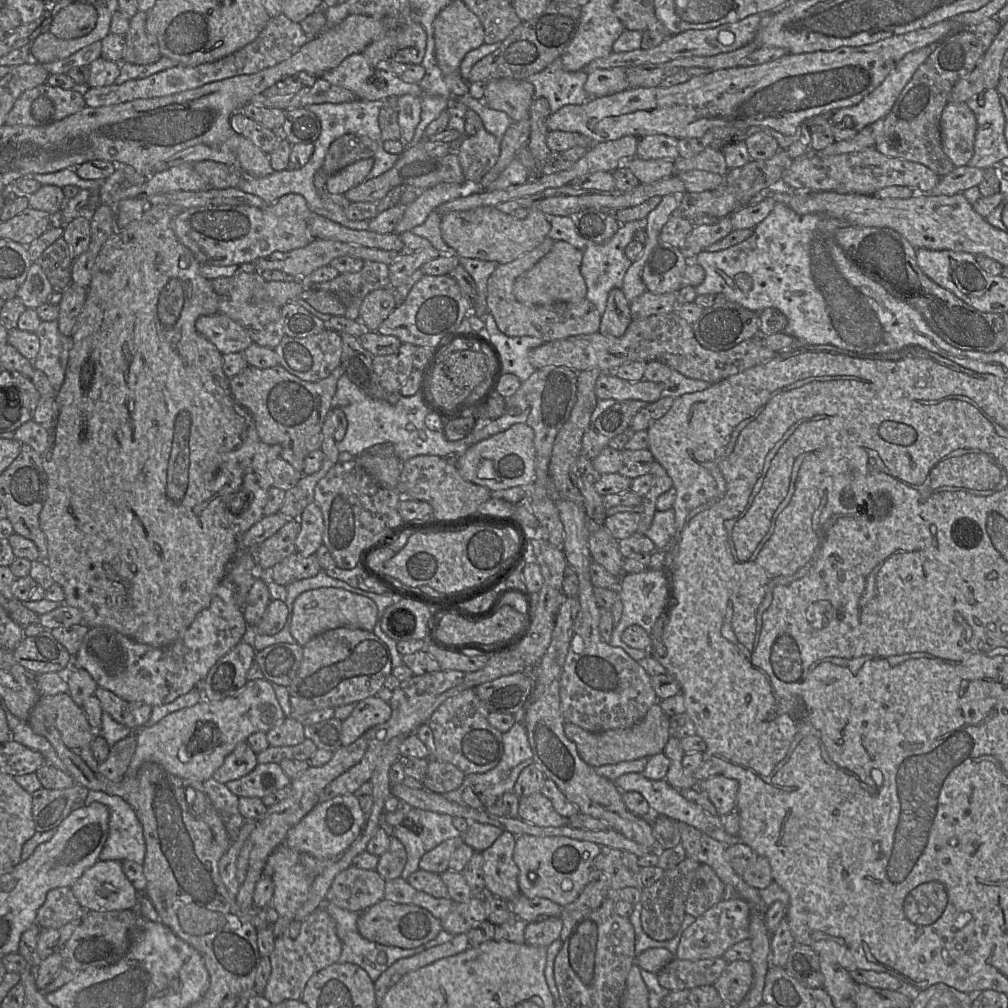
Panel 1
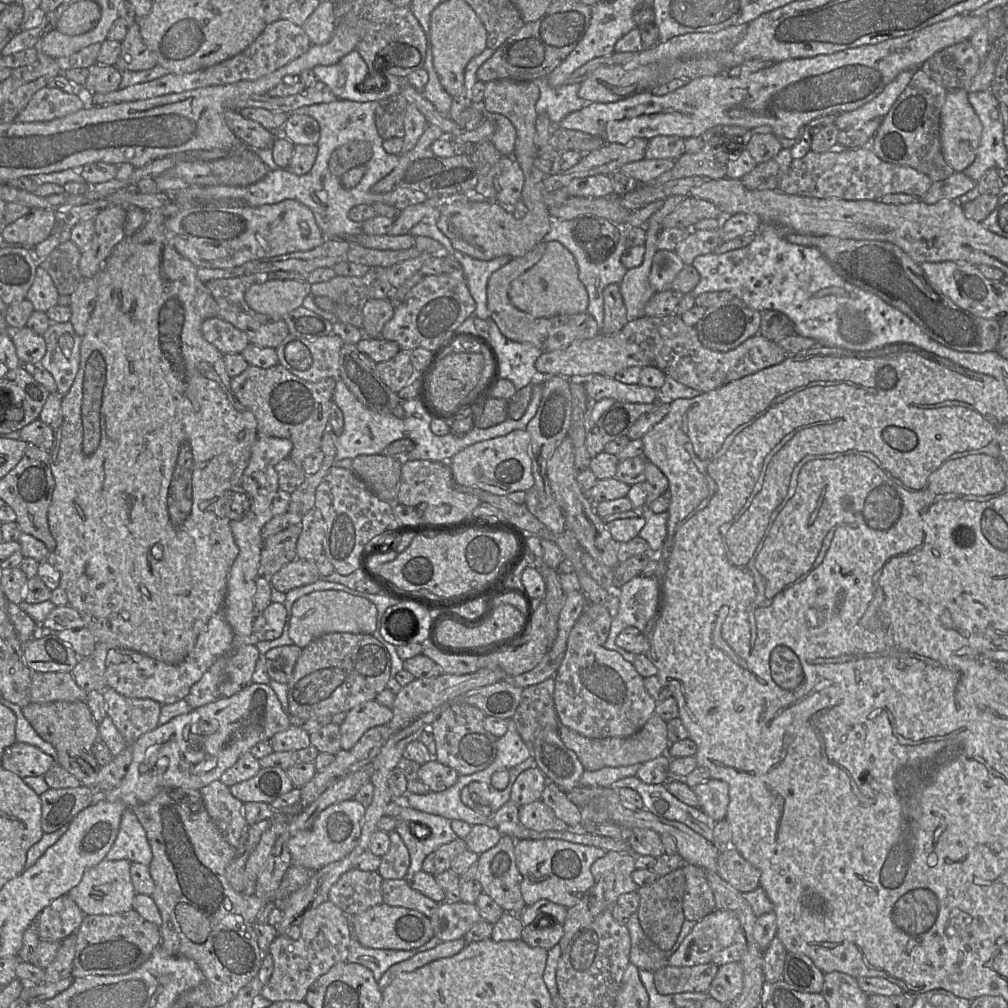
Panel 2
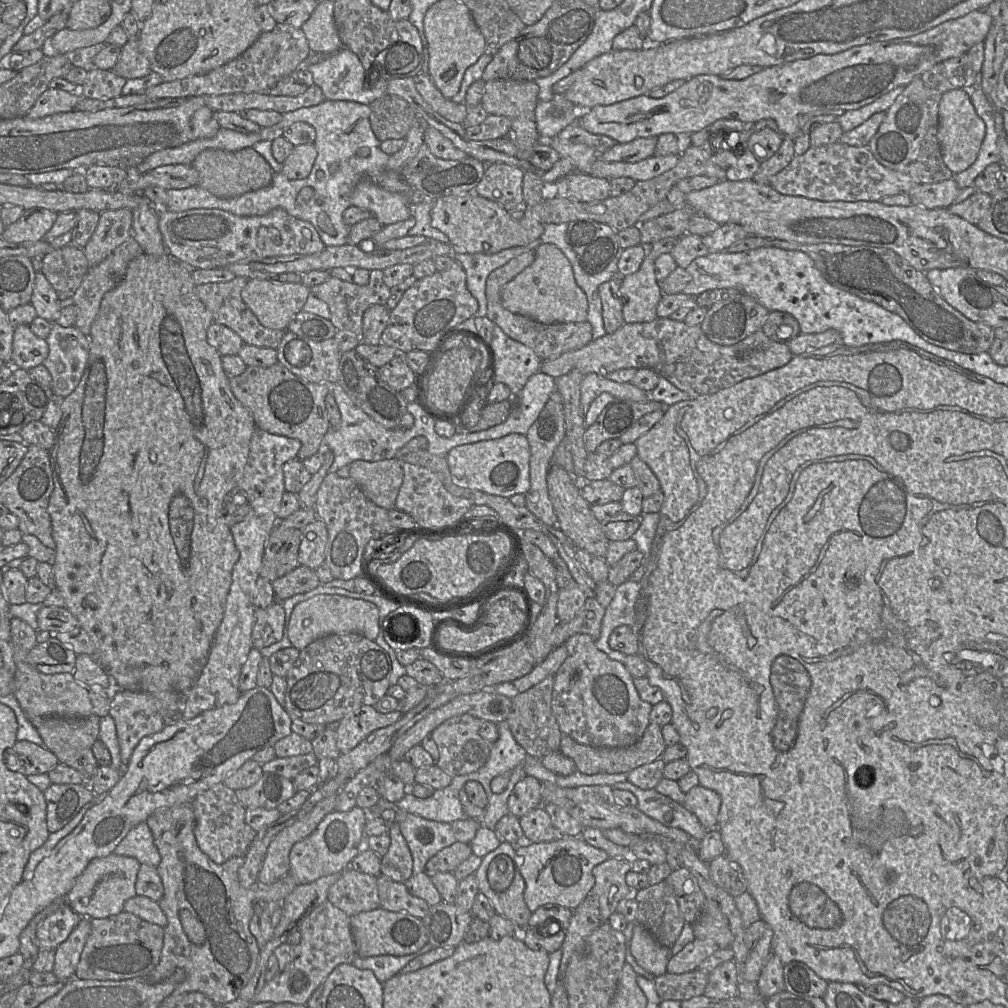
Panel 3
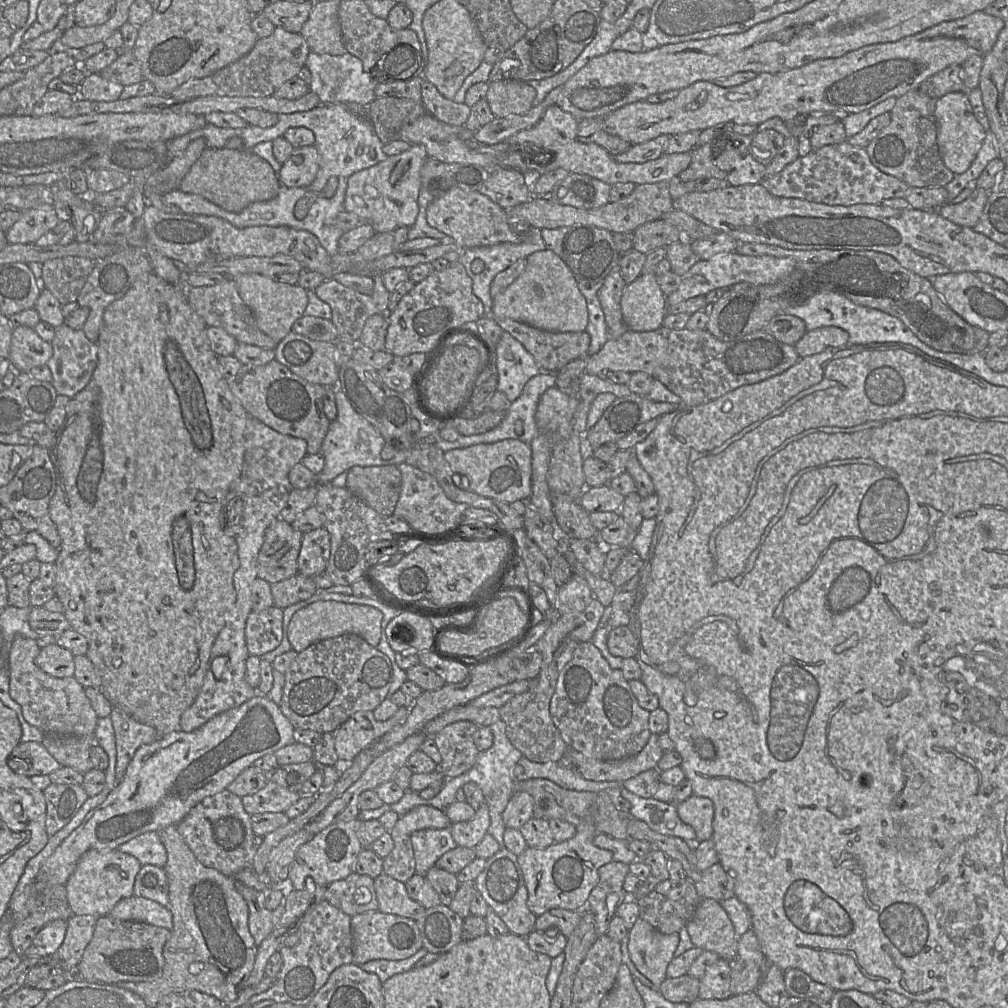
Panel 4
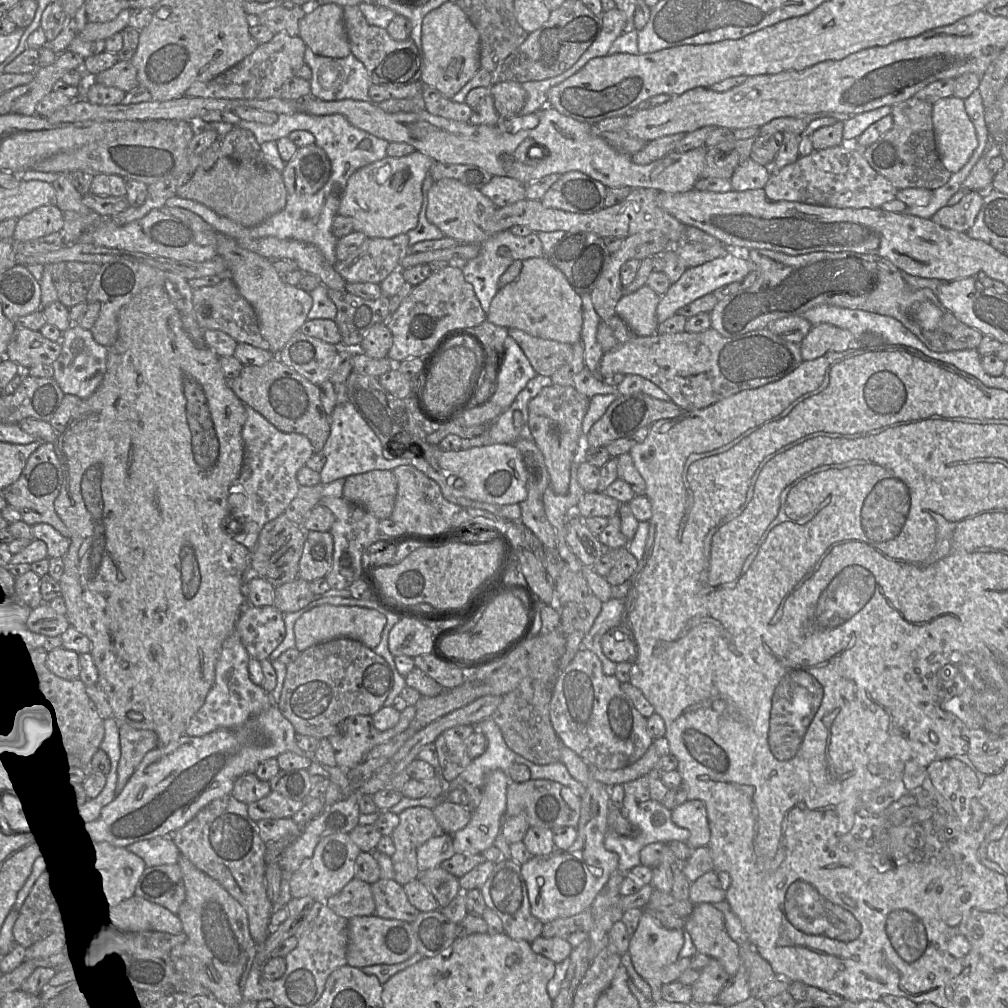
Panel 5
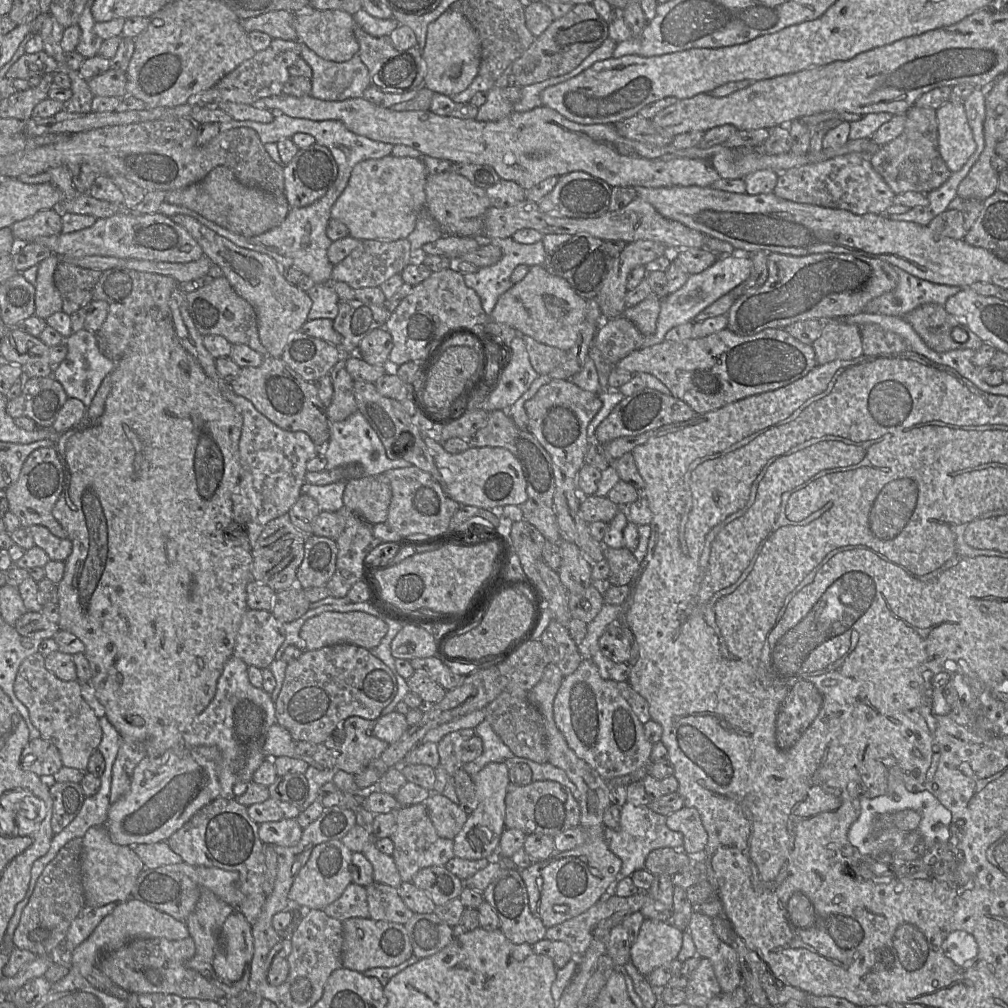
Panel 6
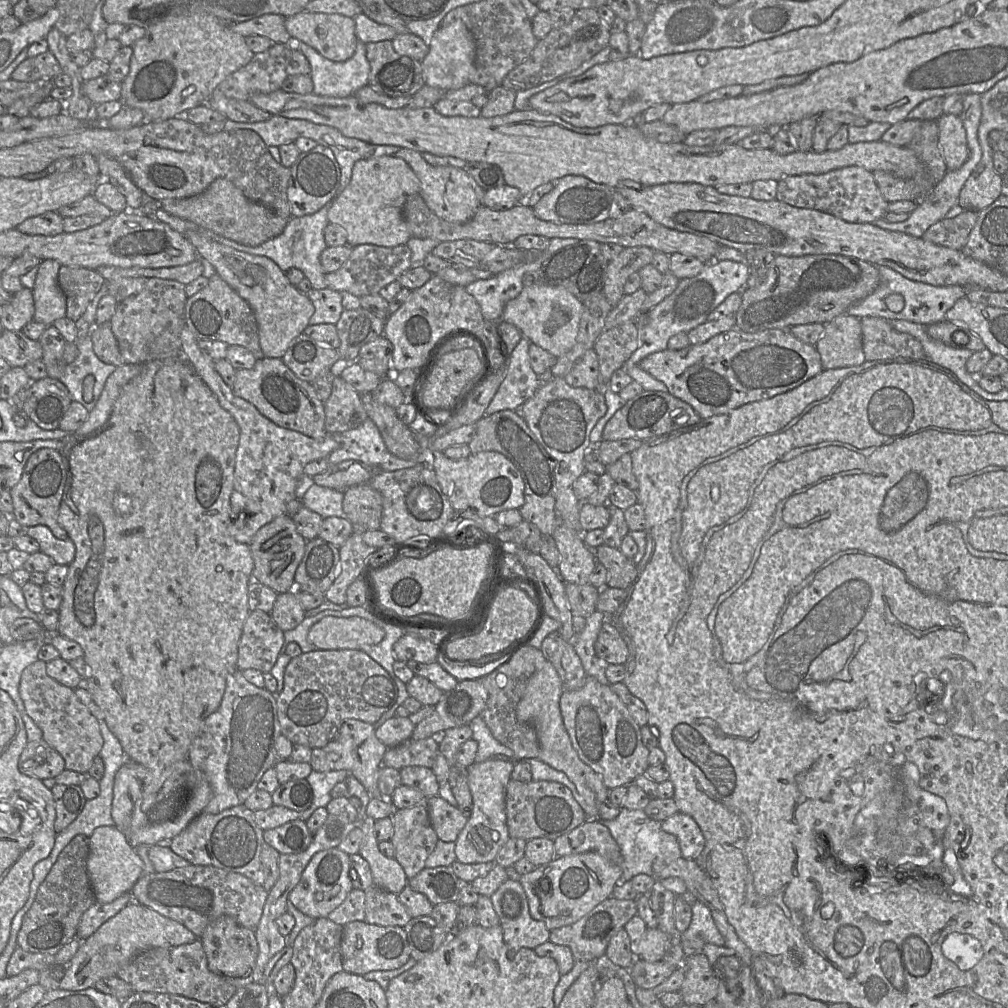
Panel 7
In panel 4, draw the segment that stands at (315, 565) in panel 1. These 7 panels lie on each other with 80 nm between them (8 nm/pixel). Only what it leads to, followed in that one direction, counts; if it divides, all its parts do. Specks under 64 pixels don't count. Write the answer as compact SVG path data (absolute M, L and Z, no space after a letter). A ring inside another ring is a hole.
M300 572L271 584L274 605L281 609L310 598L316 590L314 578Z

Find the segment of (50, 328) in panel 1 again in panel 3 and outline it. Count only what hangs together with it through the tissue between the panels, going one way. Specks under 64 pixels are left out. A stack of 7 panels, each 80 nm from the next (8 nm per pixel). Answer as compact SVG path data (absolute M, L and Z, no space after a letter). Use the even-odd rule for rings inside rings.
M52 324L46 338L49 354L42 363L52 376L54 394L66 397L79 384L89 357L90 341L76 326Z

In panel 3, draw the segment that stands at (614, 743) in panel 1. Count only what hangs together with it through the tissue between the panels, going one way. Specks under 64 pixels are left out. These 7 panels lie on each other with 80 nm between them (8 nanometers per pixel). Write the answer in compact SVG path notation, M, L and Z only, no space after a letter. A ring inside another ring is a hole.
M650 722L642 738L626 748L592 747L579 744L571 737L562 734L560 752L570 758L577 770L586 775L630 773L634 769L659 759L666 749L662 728Z

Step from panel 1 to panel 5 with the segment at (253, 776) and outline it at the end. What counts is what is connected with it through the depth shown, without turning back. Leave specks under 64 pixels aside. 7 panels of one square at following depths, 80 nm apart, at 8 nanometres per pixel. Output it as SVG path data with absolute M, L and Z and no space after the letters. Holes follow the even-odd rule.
M271 791L264 798L247 804L248 815L258 822L261 819L291 818L303 805L286 798L277 792Z

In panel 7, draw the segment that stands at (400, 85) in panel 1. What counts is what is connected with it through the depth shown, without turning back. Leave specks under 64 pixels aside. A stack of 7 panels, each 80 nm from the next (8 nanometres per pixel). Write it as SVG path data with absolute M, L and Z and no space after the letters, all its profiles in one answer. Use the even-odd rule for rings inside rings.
M358 41L354 55L344 62L329 60L303 42L295 42L295 47L310 63L313 94L345 98L369 85L370 64L366 57L365 43L362 41Z

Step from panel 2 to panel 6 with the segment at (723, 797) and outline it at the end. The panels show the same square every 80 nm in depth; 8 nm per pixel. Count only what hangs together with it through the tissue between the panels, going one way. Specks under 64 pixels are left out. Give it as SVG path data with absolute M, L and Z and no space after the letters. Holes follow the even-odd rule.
M684 806L667 816L666 825L669 829L682 833L684 838L682 850L686 854L691 857L703 854L708 842L708 834L696 808Z

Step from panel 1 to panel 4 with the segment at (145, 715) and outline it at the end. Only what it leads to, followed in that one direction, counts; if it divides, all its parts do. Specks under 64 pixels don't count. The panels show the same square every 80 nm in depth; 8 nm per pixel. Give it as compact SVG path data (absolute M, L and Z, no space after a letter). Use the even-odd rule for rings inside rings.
M113 707L110 713L116 742L116 777L120 781L137 749L159 738L152 726L142 724L120 708Z

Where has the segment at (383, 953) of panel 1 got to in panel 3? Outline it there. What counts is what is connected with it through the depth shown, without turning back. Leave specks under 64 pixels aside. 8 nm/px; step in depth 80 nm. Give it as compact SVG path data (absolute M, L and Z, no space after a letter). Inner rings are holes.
M426 943L418 951L404 956L394 955L379 955L371 957L356 956L351 964L358 969L371 970L379 982L385 983L393 976L400 973L403 967L407 965L410 961L430 951L433 948L434 947L431 944Z

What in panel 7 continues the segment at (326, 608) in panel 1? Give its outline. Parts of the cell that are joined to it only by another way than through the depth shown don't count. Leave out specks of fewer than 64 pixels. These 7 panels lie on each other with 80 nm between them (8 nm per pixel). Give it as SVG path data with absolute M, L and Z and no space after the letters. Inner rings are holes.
M325 616L307 634L308 641L317 650L362 650L377 645L384 637L384 629L359 616Z

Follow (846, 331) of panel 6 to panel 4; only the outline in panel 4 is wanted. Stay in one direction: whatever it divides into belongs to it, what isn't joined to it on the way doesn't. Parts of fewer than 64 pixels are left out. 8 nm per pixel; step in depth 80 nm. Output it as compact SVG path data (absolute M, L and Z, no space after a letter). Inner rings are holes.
M827 326L807 331L794 345L800 358L822 352L826 348L846 346L848 333L842 328Z

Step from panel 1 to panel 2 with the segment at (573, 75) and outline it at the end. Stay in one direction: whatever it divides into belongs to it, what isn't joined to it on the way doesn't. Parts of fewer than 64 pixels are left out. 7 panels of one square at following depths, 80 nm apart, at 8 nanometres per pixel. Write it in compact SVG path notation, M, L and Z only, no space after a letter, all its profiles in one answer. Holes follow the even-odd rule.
M540 77L533 82L538 86L540 95L536 103L537 114L546 114L552 127L558 127L562 119L568 114L578 111L591 102L578 96L580 84L565 83L559 87L552 87L547 77Z

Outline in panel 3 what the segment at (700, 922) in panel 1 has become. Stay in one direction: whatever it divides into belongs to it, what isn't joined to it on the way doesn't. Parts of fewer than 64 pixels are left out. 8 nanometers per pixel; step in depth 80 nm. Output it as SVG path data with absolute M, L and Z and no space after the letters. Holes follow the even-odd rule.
M694 939L677 955L670 957L667 972L682 974L698 969L699 965L719 947L712 940Z

